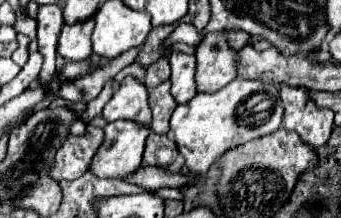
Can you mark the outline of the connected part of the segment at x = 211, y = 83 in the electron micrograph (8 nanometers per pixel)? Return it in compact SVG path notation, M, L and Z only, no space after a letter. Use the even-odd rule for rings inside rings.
M209 32L197 46L197 90L215 92L237 78L239 54L229 48L223 32Z

